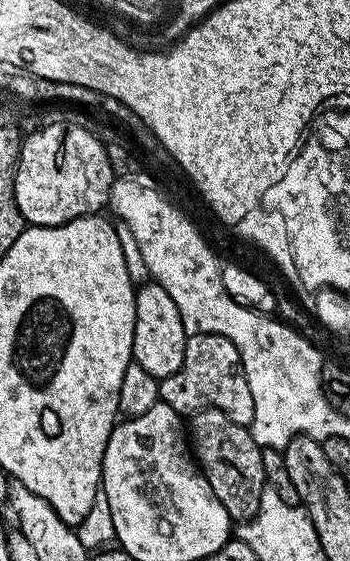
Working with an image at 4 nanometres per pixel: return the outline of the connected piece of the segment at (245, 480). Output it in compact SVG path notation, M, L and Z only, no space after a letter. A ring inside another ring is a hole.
M199 410L189 418L189 442L205 480L209 480L209 488L213 488L213 496L225 504L232 523L255 518L267 477L263 471L263 450L253 440L250 429L233 424L220 410Z

